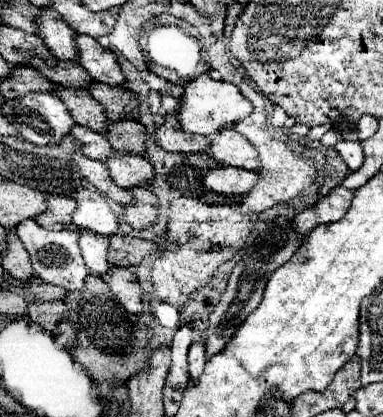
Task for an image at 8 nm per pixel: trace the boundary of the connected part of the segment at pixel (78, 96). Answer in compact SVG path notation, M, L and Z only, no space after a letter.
M59 86L55 96L63 100L63 104L67 106L67 110L71 112L71 116L77 124L87 126L101 134L107 132L109 118L105 114L105 110L101 108L101 104L93 96L89 96L87 90L71 90L71 88Z

